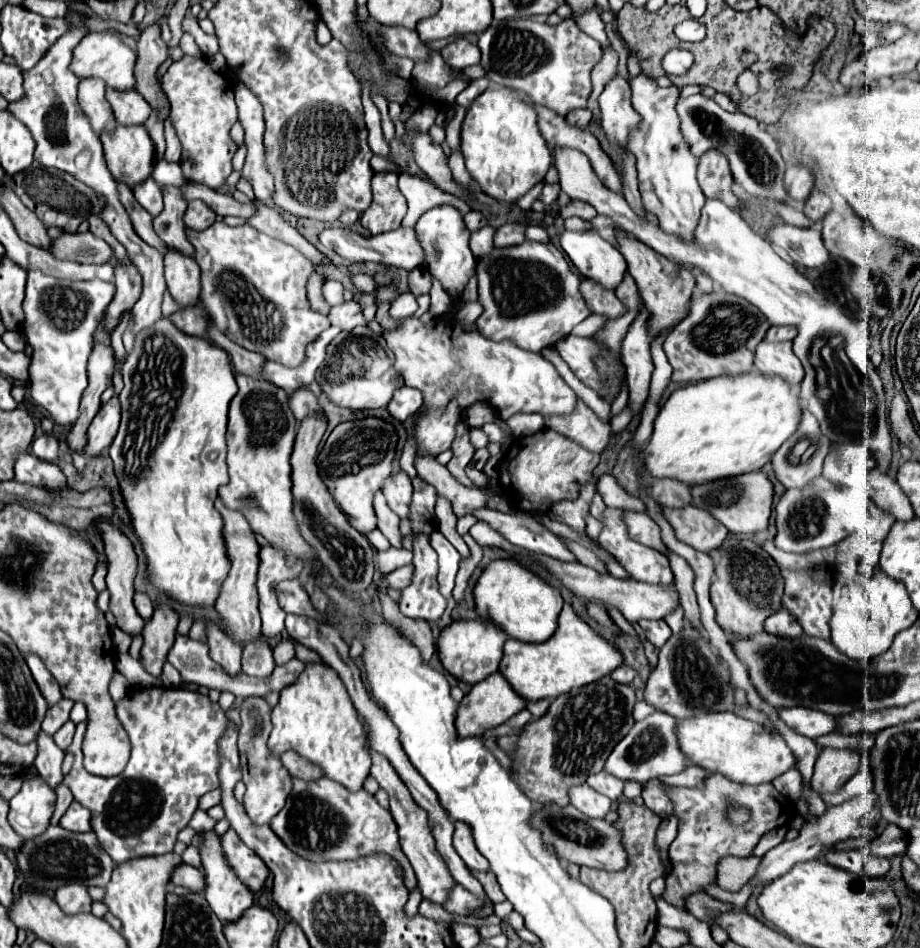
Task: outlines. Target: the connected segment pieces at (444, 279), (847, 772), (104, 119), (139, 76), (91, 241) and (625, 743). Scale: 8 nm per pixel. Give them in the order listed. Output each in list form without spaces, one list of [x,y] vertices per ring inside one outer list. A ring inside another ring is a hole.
[[[436,206],[420,216],[416,226],[416,235],[423,248],[426,248],[428,262],[426,268],[432,276],[436,276],[442,284],[442,288],[450,296],[458,296],[460,300],[476,300],[478,288],[476,288],[476,258],[470,252],[468,240],[470,232],[464,226],[462,214],[452,206]]]
[[[824,748],[816,760],[810,784],[818,794],[836,792],[858,772],[858,766],[860,756],[854,750]]]
[[[86,78],[78,86],[78,104],[92,122],[92,130],[96,130],[98,136],[102,132],[112,132],[116,126],[112,108],[104,98],[104,92],[106,84],[100,78]]]
[[[158,22],[146,26],[138,38],[138,62],[136,62],[136,90],[148,100],[150,106],[160,110],[160,118],[168,116],[168,100],[162,92],[156,70],[166,60],[166,42],[160,36]]]
[[[64,232],[62,236],[52,240],[50,254],[56,254],[56,258],[64,258],[80,264],[106,264],[114,260],[112,248],[90,232],[84,232],[84,234]]]
[[[654,710],[652,716],[648,714],[648,718],[636,722],[632,730],[616,744],[616,748],[606,760],[604,770],[618,778],[624,778],[624,780],[632,778],[638,782],[648,782],[652,778],[672,776],[672,774],[678,774],[680,770],[686,770],[690,762],[688,758],[684,758],[680,744],[676,742],[676,722],[678,720],[674,716],[658,710]]]

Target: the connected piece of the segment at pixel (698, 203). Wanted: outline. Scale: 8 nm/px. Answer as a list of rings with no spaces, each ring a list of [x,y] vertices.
[[[641,72],[629,81],[634,110],[642,116],[638,130],[632,132],[630,152],[636,156],[638,170],[638,188],[646,212],[652,212],[660,228],[666,234],[678,236],[684,244],[694,244],[694,230],[700,218],[700,210],[706,202],[706,196],[696,182],[696,164],[698,158],[692,156],[688,144],[680,134],[680,120],[674,110],[678,102],[678,88],[660,88],[653,78]]]

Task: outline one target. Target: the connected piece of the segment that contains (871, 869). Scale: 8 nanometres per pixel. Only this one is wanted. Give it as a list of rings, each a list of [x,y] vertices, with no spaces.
[[[866,856],[864,860],[864,870],[868,876],[884,876],[890,870],[888,858],[876,858],[876,856]]]

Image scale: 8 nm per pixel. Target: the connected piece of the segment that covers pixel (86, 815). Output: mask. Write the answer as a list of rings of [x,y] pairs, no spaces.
[[[72,802],[68,812],[64,814],[64,818],[60,820],[60,826],[66,828],[66,830],[72,830],[72,832],[88,832],[88,830],[92,830],[90,810],[80,806],[78,802]]]

